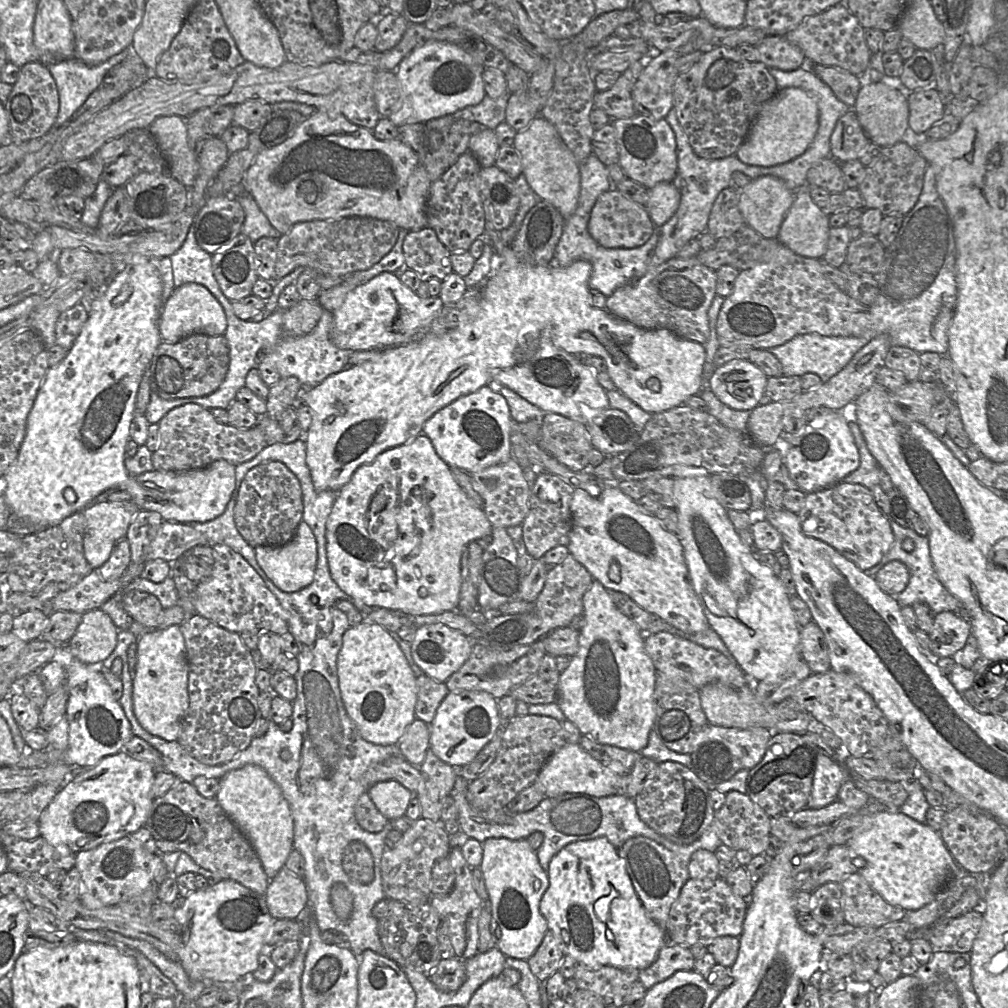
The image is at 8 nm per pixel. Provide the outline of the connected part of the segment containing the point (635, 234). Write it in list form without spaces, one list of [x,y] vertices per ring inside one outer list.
[[[616,188],[602,193],[596,200],[588,222],[588,232],[605,248],[636,248],[645,244],[655,229],[646,208],[623,196]]]

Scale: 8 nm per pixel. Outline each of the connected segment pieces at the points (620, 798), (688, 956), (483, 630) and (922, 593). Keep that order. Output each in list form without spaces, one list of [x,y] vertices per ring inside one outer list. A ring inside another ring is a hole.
[[[457,769],[457,777],[450,796],[454,799],[457,807],[457,821],[460,825],[460,830],[469,838],[475,839],[480,843],[490,838],[526,839],[534,832],[541,832],[544,839],[536,852],[539,863],[546,873],[549,869],[550,860],[566,845],[598,837],[606,837],[618,849],[628,839],[643,836],[672,851],[687,866],[691,855],[695,851],[705,849],[715,852],[722,844],[722,841],[711,827],[689,845],[679,845],[668,840],[640,819],[634,799],[625,795],[593,797],[583,793],[567,793],[553,798],[545,798],[538,806],[528,812],[511,813],[506,808],[478,811],[470,806],[466,798],[468,784],[469,782],[466,779],[458,775]]]
[[[666,943],[653,964],[639,971],[639,979],[648,990],[678,971],[694,970],[695,958],[687,947]]]
[[[570,554],[561,563],[549,567],[544,587],[534,601],[534,609],[523,614],[495,615],[483,626],[477,626],[479,636],[470,639],[472,644],[496,651],[508,651],[533,644],[557,628],[568,627],[575,617],[583,615],[583,597],[593,583],[593,577]]]
[[[892,519],[889,520],[895,540],[889,551],[882,557],[881,561],[874,567],[864,572],[869,576],[874,577],[884,565],[891,561],[898,560],[905,564],[910,575],[907,587],[896,596],[896,599],[901,607],[913,606],[918,602],[923,602],[930,607],[934,614],[938,614],[943,611],[957,611],[960,607],[962,607],[962,604],[944,587],[939,580],[932,563],[928,537],[917,534],[913,528],[905,528]],[[906,538],[910,538],[914,542],[914,549],[910,552],[905,551],[902,548],[902,542]]]

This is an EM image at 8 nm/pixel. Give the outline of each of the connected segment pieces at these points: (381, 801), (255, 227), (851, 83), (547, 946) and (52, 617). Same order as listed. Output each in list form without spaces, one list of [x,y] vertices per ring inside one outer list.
[[[394,779],[377,782],[367,791],[378,810],[389,820],[405,815],[410,800],[415,796]]]
[[[247,191],[234,198],[241,204],[245,213],[241,232],[249,237],[253,243],[262,237],[279,238],[280,233],[271,225]]]
[[[814,65],[812,71],[832,89],[839,100],[853,109],[862,87],[859,76],[844,69],[824,65]]]
[[[548,929],[541,944],[527,962],[531,972],[539,982],[545,982],[559,970],[563,958],[563,952],[558,947],[552,932]]]
[[[56,611],[49,615],[41,639],[56,646],[66,646],[82,620],[83,613],[73,611]]]

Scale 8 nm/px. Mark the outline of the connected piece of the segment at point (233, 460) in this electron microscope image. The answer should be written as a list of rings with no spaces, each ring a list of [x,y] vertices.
[[[195,403],[174,407],[158,422],[159,448],[152,453],[154,470],[187,471],[208,466],[216,460],[226,460],[233,465],[254,458],[267,442],[261,427],[239,429],[230,424],[219,423],[211,411]]]

